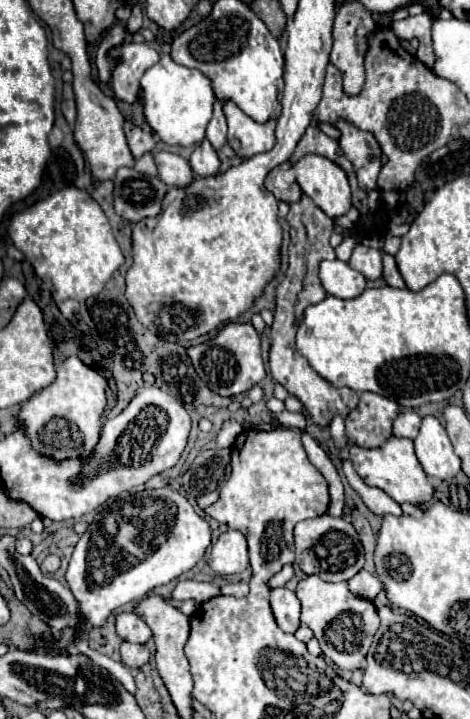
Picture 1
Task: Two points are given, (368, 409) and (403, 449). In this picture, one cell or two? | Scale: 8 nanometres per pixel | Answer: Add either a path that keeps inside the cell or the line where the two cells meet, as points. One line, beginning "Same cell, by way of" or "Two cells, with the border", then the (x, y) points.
Two cells, with the border (349, 443), (366, 449), (380, 448), (393, 436)

